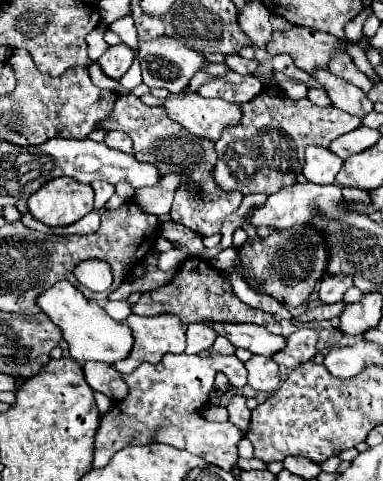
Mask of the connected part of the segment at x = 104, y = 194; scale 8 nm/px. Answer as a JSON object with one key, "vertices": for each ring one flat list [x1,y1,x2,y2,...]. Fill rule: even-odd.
{"vertices":[[94,181,94,183,92,183,92,189,94,189,94,193,96,193,96,197,94,197,94,209,98,211,98,209,102,209,102,207,106,205,106,201,112,197,114,185,110,185,110,183,106,183,106,181]]}

